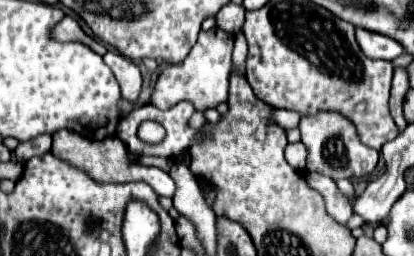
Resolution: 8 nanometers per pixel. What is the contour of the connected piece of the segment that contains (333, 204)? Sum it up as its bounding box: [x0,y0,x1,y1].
[306,172,354,220]

